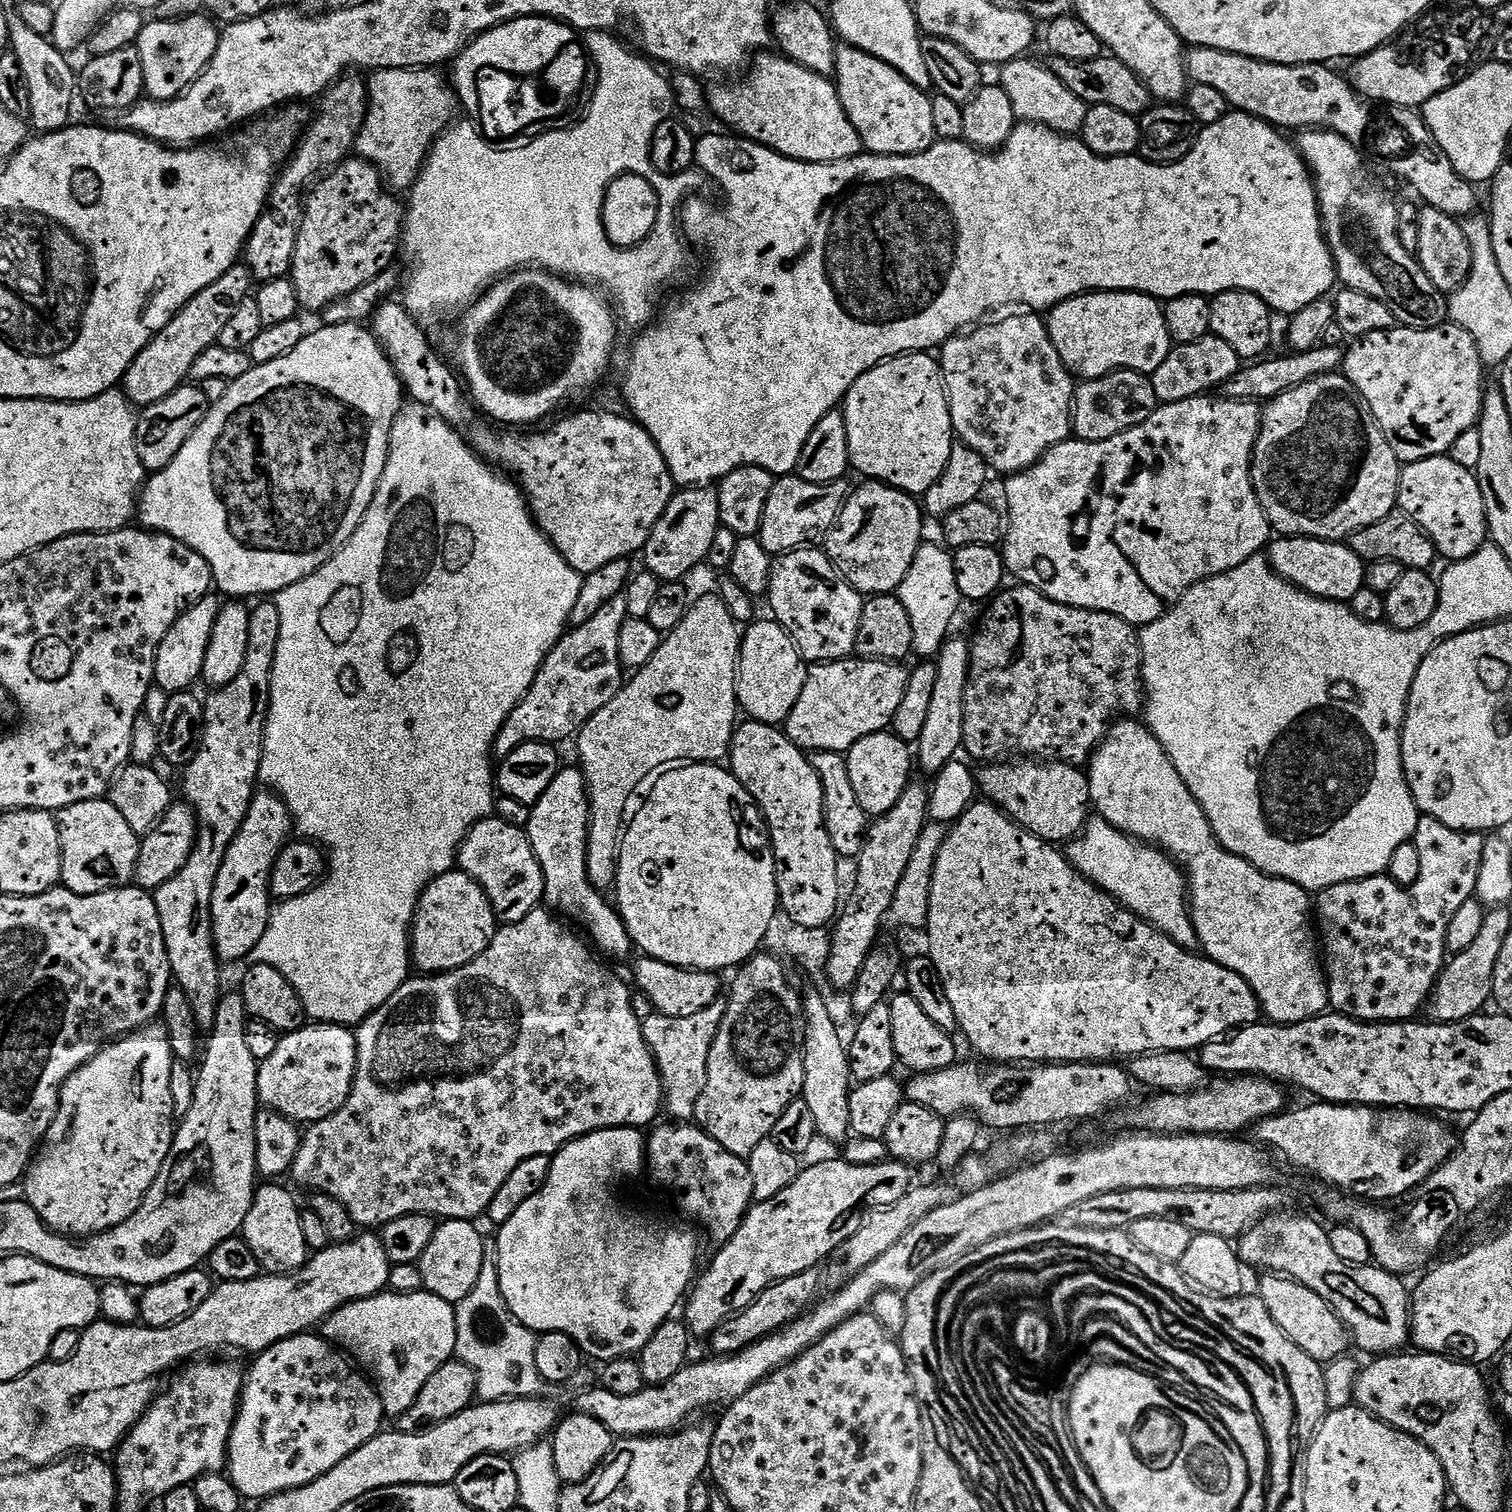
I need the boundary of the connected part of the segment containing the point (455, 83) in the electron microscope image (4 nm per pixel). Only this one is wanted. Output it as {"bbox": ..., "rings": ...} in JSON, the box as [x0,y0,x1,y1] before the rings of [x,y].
{"bbox":[450,16,573,113],"rings":[[[523,16],[517,20],[507,20],[504,24],[491,28],[489,32],[474,37],[467,48],[462,49],[459,56],[450,64],[450,69],[452,68],[450,83],[456,90],[459,107],[465,113],[476,108],[474,78],[478,78],[478,70],[481,66],[502,66],[511,72],[535,73],[541,70],[542,66],[549,65],[552,55],[555,55],[555,51],[570,38],[573,31],[570,25],[552,20],[548,16]]]}

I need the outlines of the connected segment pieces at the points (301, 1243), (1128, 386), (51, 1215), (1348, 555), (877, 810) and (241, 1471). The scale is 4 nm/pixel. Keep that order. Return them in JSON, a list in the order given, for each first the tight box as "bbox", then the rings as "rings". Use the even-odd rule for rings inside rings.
[{"bbox":[242,1182,310,1276],"rings":[[[264,1182],[257,1187],[250,1214],[246,1214],[242,1239],[250,1246],[250,1250],[254,1250],[254,1258],[258,1258],[265,1273],[287,1276],[303,1268],[310,1259],[310,1249],[306,1246],[306,1238],[302,1234],[301,1211],[301,1205],[296,1205],[295,1198],[280,1182]]]},{"bbox":[1072,372,1157,442],"rings":[[[1111,372],[1102,378],[1085,380],[1075,389],[1072,401],[1075,439],[1102,442],[1106,438],[1114,438],[1126,429],[1146,422],[1157,406],[1152,381],[1143,372]]]},{"bbox":[22,1026,177,1238],"rings":[[[149,1026],[132,1033],[131,1036],[122,1036],[105,1044],[98,1054],[94,1054],[94,1058],[90,1058],[81,1068],[74,1070],[74,1074],[70,1074],[70,1078],[60,1087],[58,1114],[54,1114],[54,1122],[48,1133],[44,1135],[44,1140],[37,1148],[22,1181],[23,1199],[27,1200],[28,1205],[36,1211],[40,1216],[40,1221],[47,1228],[51,1228],[54,1232],[60,1232],[63,1236],[73,1238],[93,1236],[126,1222],[126,1218],[130,1218],[130,1214],[134,1214],[134,1210],[138,1210],[138,1206],[144,1200],[144,1195],[150,1190],[150,1186],[154,1186],[154,1178],[158,1178],[158,1174],[170,1154],[174,1135],[174,1121],[177,1119],[174,1114],[174,1102],[170,1094],[173,1063],[174,1057],[167,1032],[164,1031],[163,1027]]]},{"bbox":[1266,536,1366,602],"rings":[[[1280,536],[1269,543],[1266,559],[1286,582],[1323,600],[1349,602],[1365,588],[1366,561],[1354,554],[1347,543],[1339,540],[1319,540],[1313,536]]]},{"bbox":[846,730,913,818],"rings":[[[885,730],[864,736],[846,755],[850,783],[854,785],[854,795],[862,805],[862,810],[866,810],[870,818],[886,814],[886,810],[891,810],[894,802],[902,798],[902,790],[906,790],[906,786],[913,779],[913,749],[905,741],[899,740],[891,731]]]},{"bbox":[226,1334,386,1502],"rings":[[[319,1334],[291,1336],[274,1346],[270,1346],[253,1360],[256,1361],[253,1362],[252,1369],[250,1367],[247,1369],[244,1392],[240,1396],[240,1408],[236,1412],[236,1421],[230,1434],[228,1463],[226,1465],[228,1479],[234,1482],[234,1486],[239,1490],[241,1497],[245,1501],[256,1500],[255,1502],[263,1502],[269,1496],[277,1496],[280,1492],[289,1492],[295,1488],[306,1486],[310,1482],[314,1482],[322,1474],[326,1474],[326,1470],[334,1470],[334,1466],[338,1466],[338,1462],[342,1462],[342,1458],[354,1454],[354,1450],[358,1450],[358,1446],[362,1446],[380,1435],[382,1431],[380,1423],[385,1423],[386,1417],[380,1395],[376,1392],[376,1385],[345,1353],[329,1344],[323,1336]]]}]

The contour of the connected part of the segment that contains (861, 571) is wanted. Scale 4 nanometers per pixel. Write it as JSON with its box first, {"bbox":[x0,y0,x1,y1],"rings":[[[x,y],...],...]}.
{"bbox":[822,482,923,597],"rings":[[[864,482],[857,492],[855,489],[849,495],[822,548],[857,592],[865,597],[886,596],[899,589],[902,578],[906,578],[906,570],[910,570],[910,562],[914,562],[914,554],[922,543],[923,519],[917,497],[889,484]]]}

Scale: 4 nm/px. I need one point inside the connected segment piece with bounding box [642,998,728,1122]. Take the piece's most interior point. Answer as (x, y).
(681, 1047)

